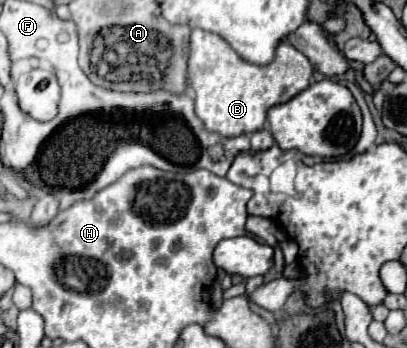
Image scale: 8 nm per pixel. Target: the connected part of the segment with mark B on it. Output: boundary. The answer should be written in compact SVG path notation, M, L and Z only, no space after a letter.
M194 29L190 35L188 79L196 93L196 115L202 119L208 131L216 131L224 137L262 129L266 123L266 111L272 105L286 103L306 89L310 85L310 77L310 59L284 41L276 47L272 63L254 65L240 59L220 35L202 29Z

